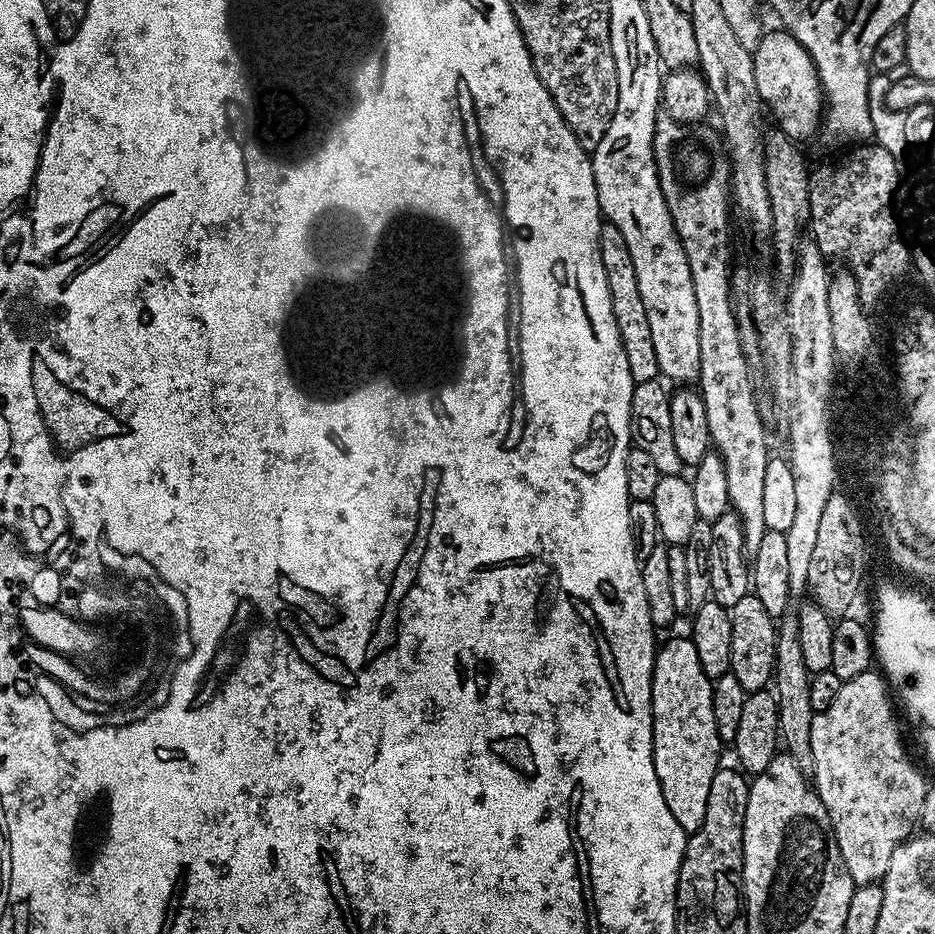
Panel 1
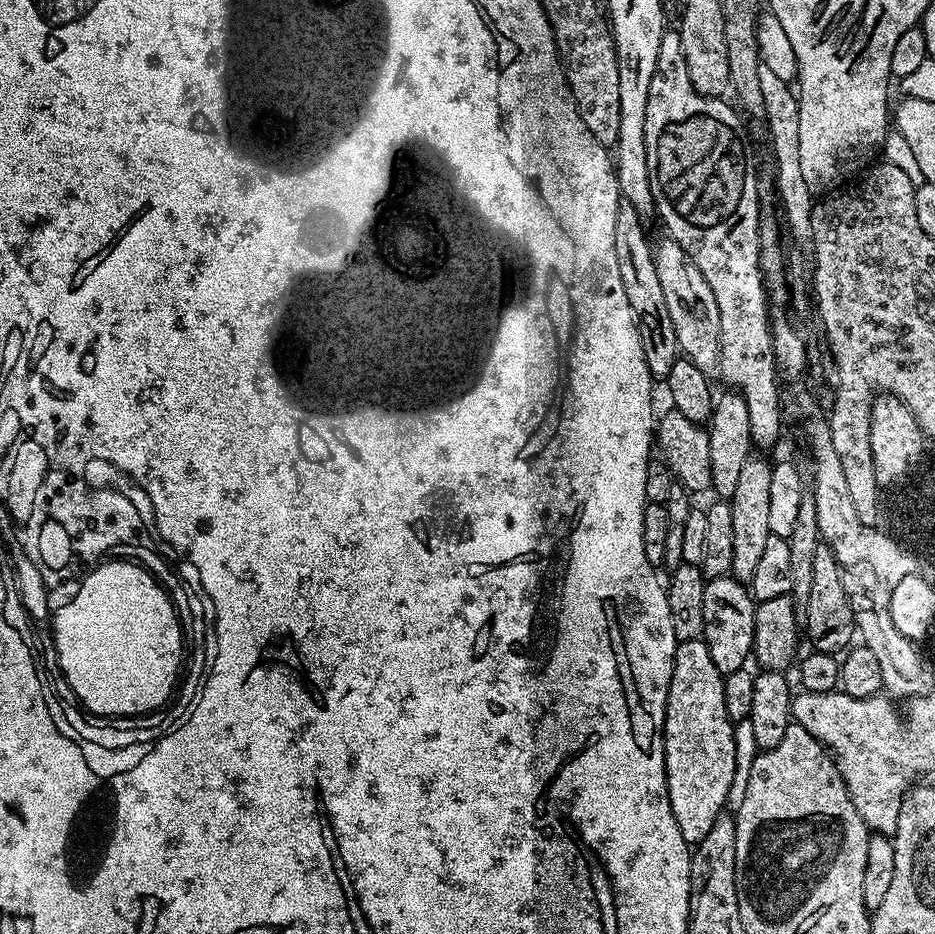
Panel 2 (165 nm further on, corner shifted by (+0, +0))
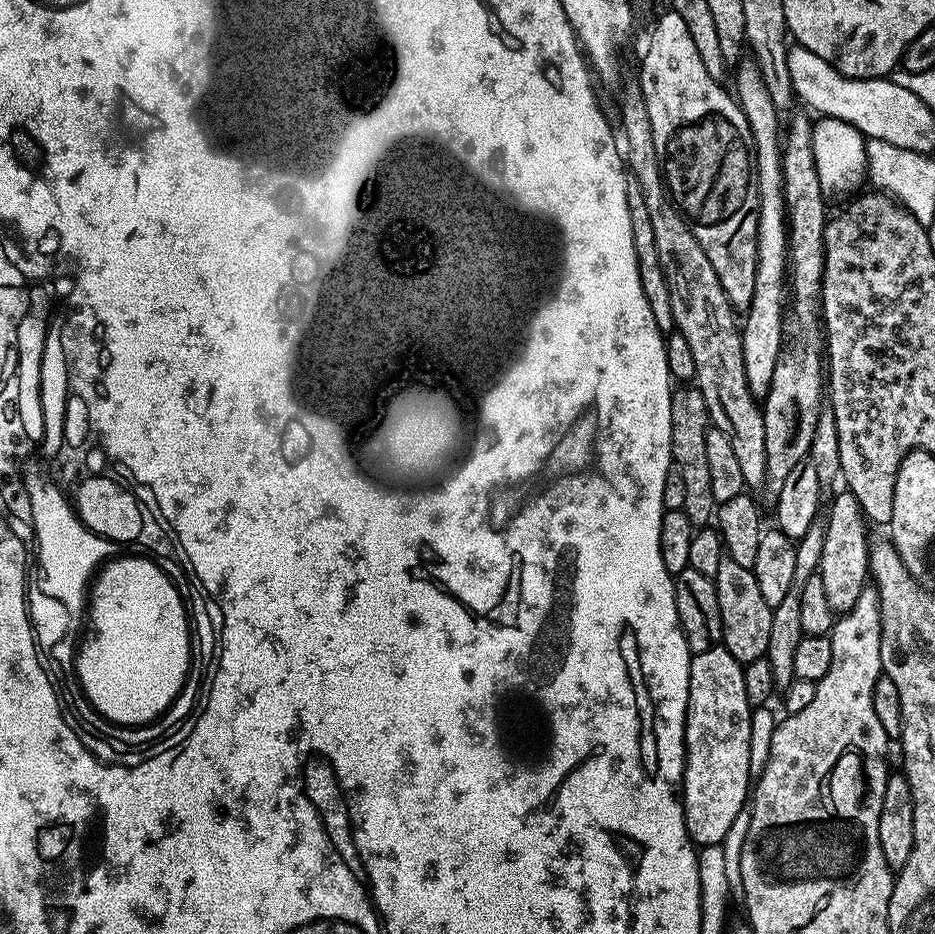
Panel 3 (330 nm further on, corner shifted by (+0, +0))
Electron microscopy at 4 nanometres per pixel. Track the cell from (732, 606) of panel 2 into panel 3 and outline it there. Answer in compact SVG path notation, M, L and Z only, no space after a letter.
M724 559L718 566L716 575L718 590L718 610L722 610L722 647L730 650L739 664L749 664L767 657L770 646L770 622L772 608L762 598L762 590L758 590L758 582L750 568L738 566L738 562Z

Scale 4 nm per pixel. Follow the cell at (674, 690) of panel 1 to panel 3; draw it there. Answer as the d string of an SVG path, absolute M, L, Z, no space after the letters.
M722 646L702 650L690 662L690 694L684 723L682 799L686 830L697 846L723 844L738 810L750 800L754 774L750 770L751 704L746 698L744 665Z

